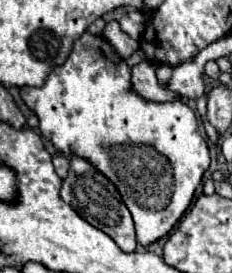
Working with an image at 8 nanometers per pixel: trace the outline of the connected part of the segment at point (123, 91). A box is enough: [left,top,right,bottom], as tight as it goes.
[21,32,211,246]

